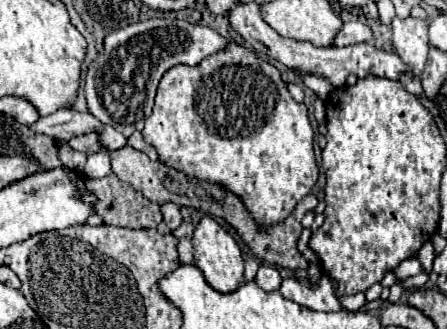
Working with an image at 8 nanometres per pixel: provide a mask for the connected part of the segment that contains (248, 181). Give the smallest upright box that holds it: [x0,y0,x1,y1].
[142,41,318,225]

